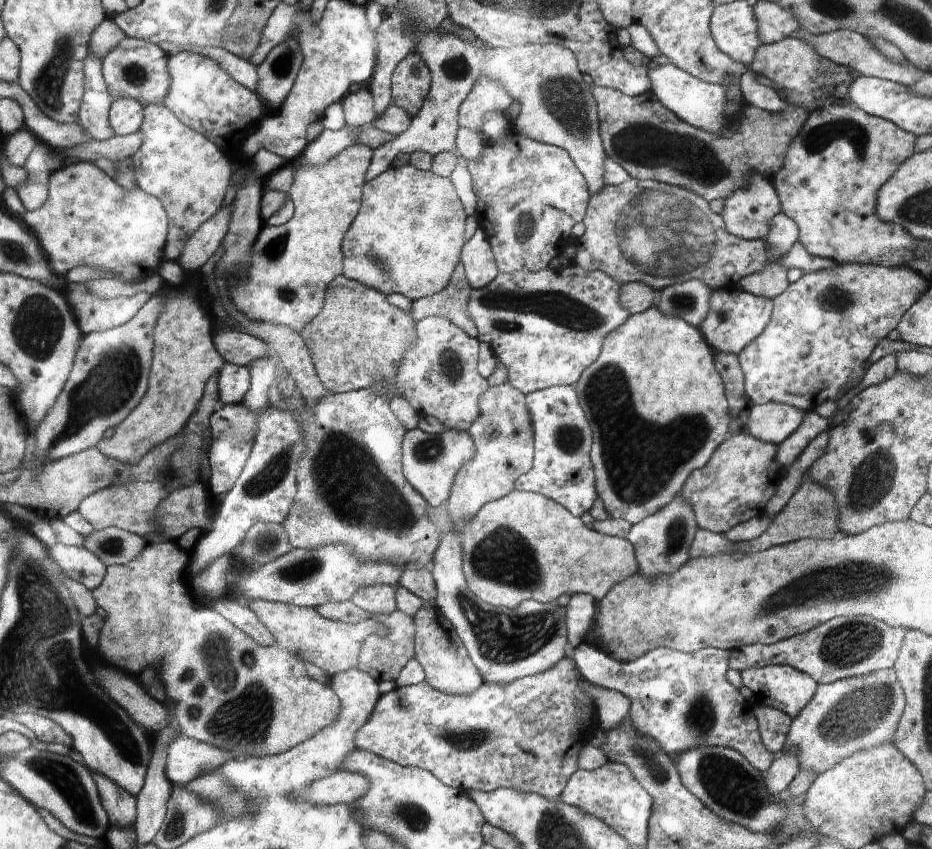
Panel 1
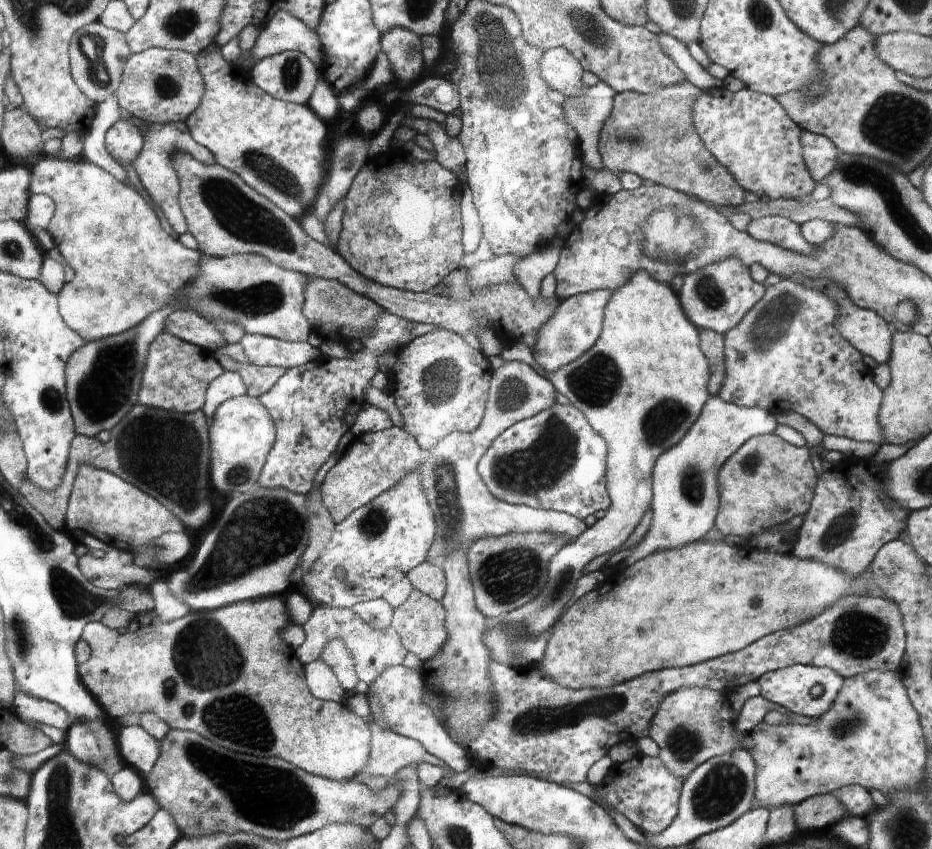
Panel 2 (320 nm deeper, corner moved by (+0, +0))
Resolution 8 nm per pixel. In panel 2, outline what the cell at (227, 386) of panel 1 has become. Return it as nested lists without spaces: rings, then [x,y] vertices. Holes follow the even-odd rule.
[[[225,371],[216,379],[206,392],[206,402],[201,408],[208,418],[215,416],[215,411],[228,399],[247,394],[246,382],[238,372]]]

